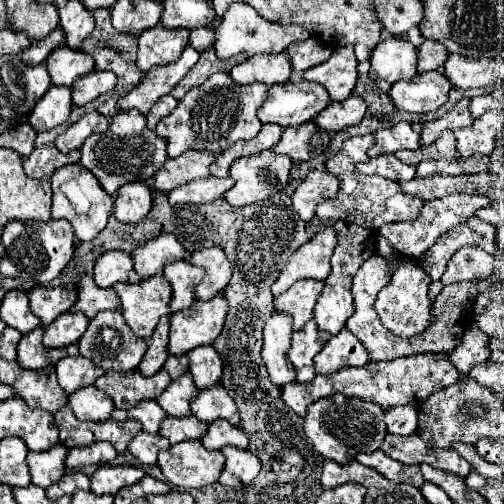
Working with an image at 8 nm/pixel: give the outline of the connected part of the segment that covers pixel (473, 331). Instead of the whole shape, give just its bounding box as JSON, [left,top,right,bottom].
[448,324,490,376]

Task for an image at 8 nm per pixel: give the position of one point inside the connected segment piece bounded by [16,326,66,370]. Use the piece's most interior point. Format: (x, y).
(32, 354)

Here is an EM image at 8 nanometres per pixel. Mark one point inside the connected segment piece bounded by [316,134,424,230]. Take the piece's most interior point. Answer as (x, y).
(370, 201)

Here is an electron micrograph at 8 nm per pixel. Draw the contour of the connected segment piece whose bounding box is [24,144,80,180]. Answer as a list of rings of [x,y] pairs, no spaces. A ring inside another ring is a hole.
[[[48,144],[48,146],[40,146],[40,148],[32,150],[32,154],[24,160],[24,172],[30,178],[48,180],[60,166],[76,164],[78,160],[80,160],[80,152],[78,150],[62,154],[60,150],[56,150],[56,146]]]

